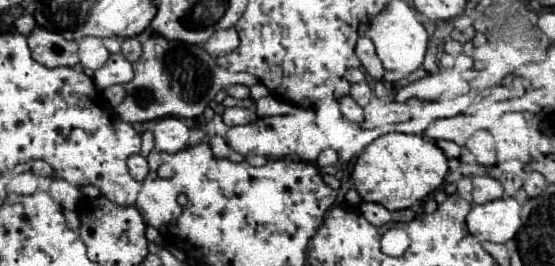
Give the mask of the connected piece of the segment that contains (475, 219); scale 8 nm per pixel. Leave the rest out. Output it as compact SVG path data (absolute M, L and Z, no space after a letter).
M502 197L482 205L472 205L466 215L468 233L478 241L506 243L520 227L520 203L514 197Z

